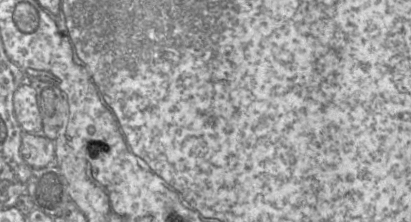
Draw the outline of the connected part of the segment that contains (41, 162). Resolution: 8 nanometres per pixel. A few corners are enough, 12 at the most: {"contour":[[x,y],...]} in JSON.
{"contour":[[23,132],[21,155],[32,169],[56,164],[56,144]]}

